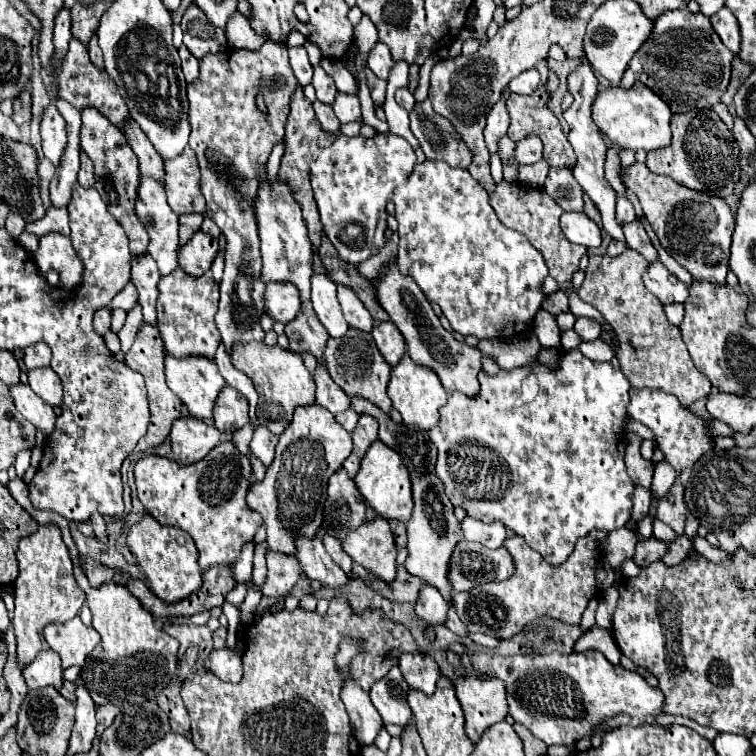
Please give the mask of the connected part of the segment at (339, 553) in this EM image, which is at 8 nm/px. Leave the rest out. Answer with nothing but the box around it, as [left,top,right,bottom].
[322,536,352,574]

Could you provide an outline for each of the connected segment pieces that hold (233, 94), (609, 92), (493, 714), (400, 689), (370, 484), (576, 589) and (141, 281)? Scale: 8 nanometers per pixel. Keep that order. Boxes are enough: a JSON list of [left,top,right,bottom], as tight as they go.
[[188,42,298,350],[592,82,672,150],[454,674,508,744],[370,666,412,726],[354,440,414,520],[452,536,600,640],[132,256,160,326]]

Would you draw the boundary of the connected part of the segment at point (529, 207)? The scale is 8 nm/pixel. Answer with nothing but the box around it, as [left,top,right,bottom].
[490,182,586,290]

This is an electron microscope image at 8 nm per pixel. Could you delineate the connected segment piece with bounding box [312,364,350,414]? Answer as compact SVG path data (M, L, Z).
M322 364L316 366L316 372L312 374L312 378L316 382L316 402L320 406L330 410L332 414L340 414L350 408L350 396L342 388L334 386L334 382L330 380L330 376Z

